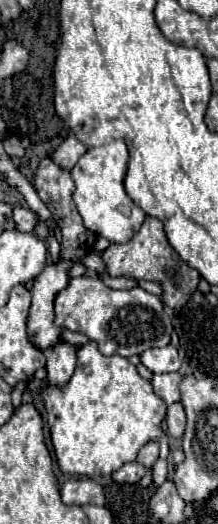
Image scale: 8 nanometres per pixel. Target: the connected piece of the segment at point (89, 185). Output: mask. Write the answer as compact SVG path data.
M121 139L111 141L109 145L91 147L71 169L75 181L73 201L83 217L83 223L89 231L101 235L109 243L127 243L143 225L145 211L137 207L125 193L123 179L127 173L127 145Z

